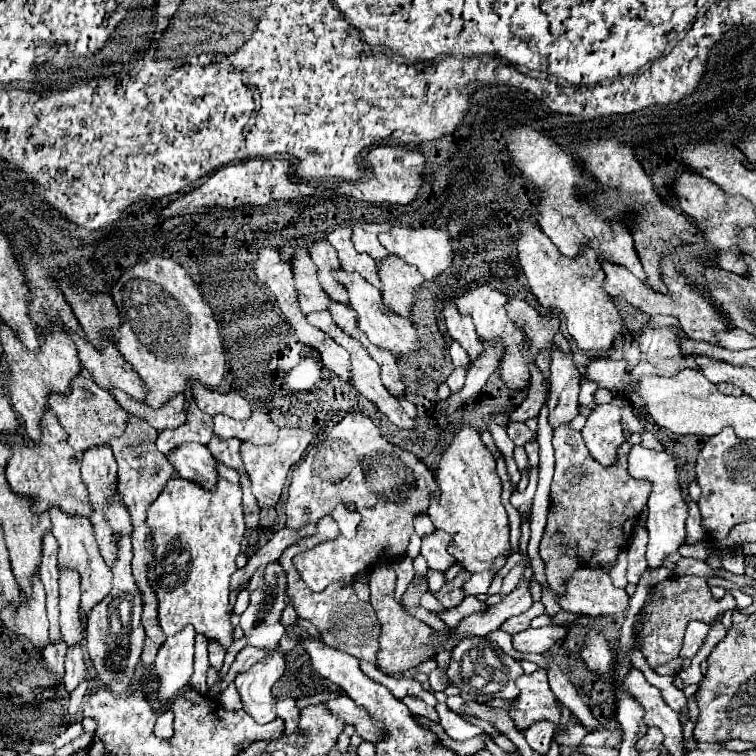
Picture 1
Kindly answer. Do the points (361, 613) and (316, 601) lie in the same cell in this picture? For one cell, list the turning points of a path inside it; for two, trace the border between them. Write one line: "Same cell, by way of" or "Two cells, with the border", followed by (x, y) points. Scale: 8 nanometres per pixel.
Same cell, by way of (321, 598)

